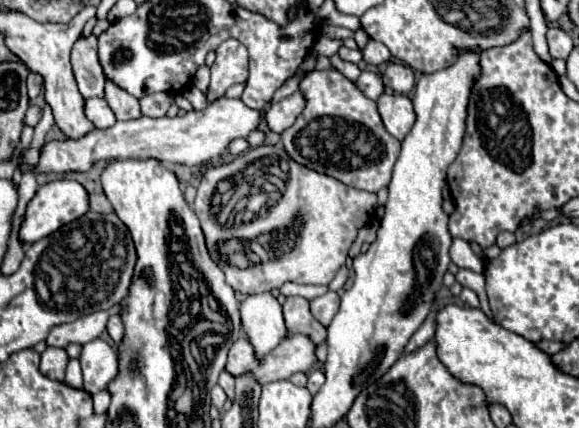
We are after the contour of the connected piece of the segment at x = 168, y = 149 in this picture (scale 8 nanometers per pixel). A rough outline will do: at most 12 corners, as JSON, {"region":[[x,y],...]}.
{"region":[[217,99],[47,141],[35,173],[97,161],[201,165],[257,129],[261,111]]}

